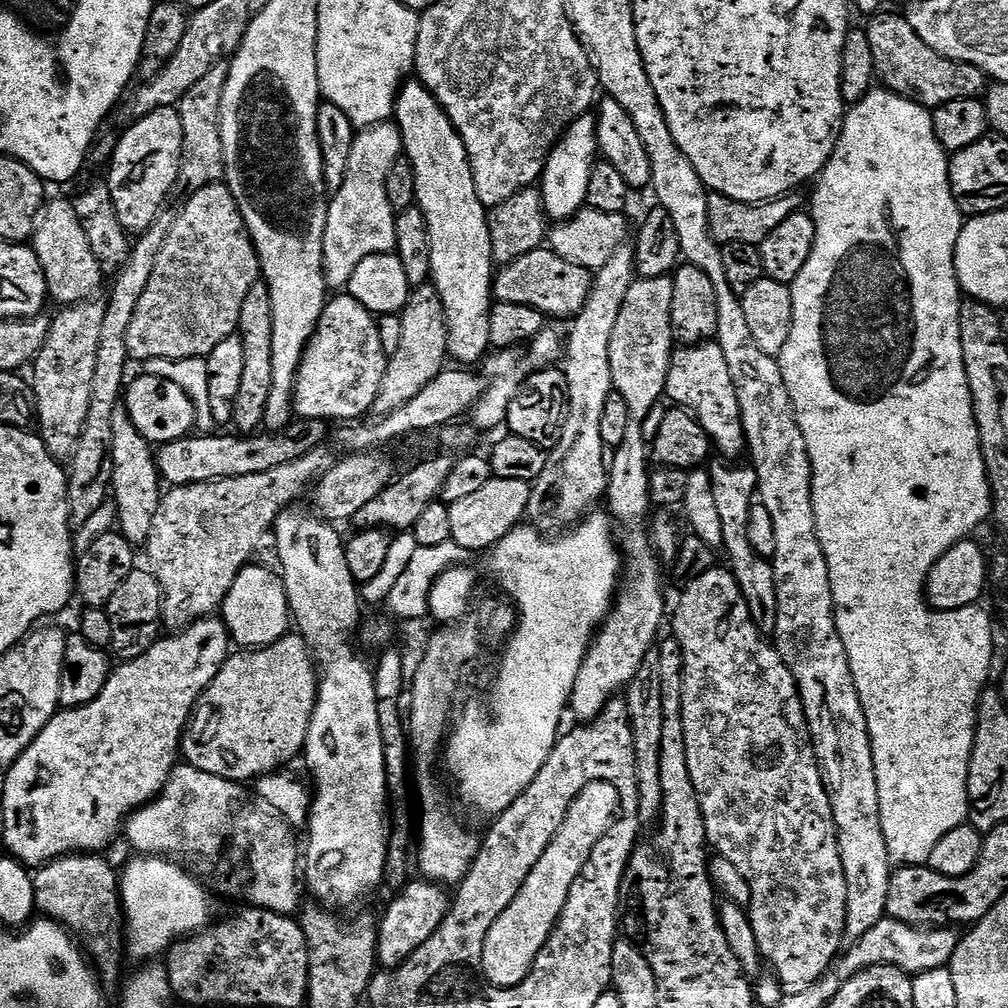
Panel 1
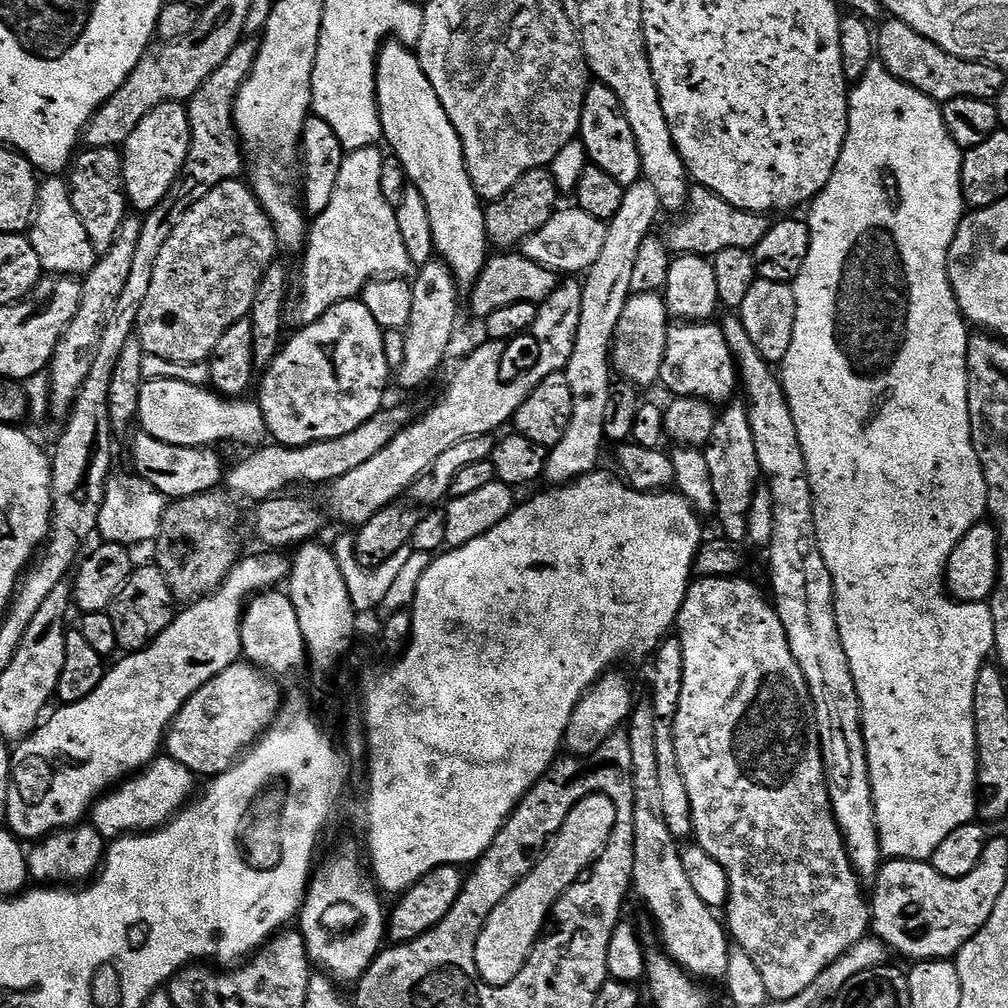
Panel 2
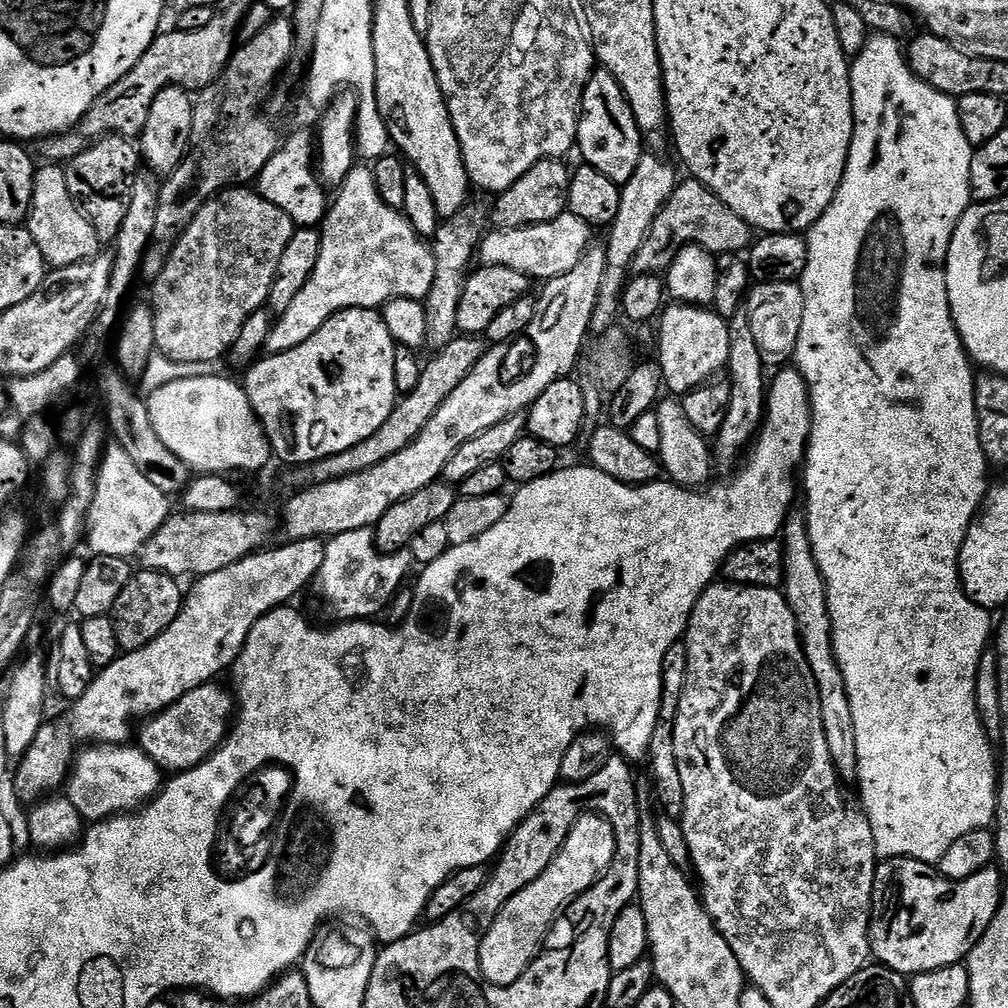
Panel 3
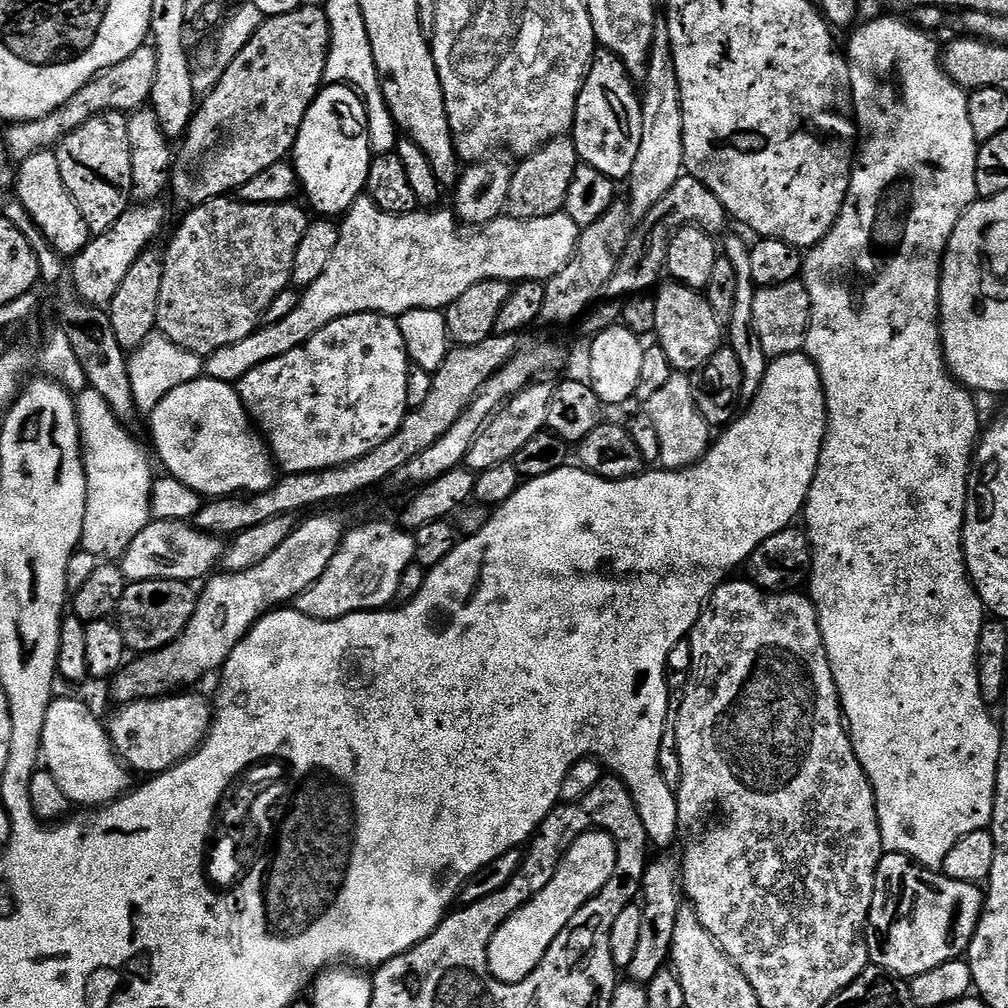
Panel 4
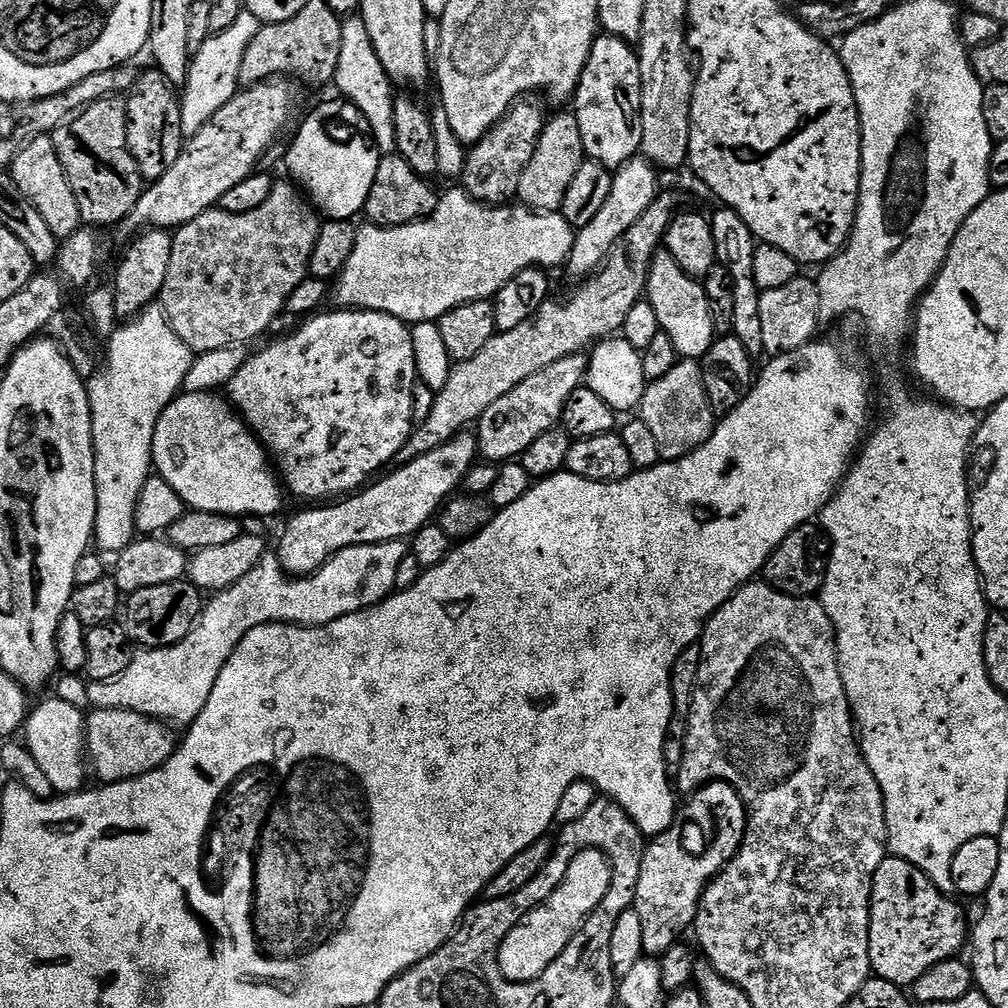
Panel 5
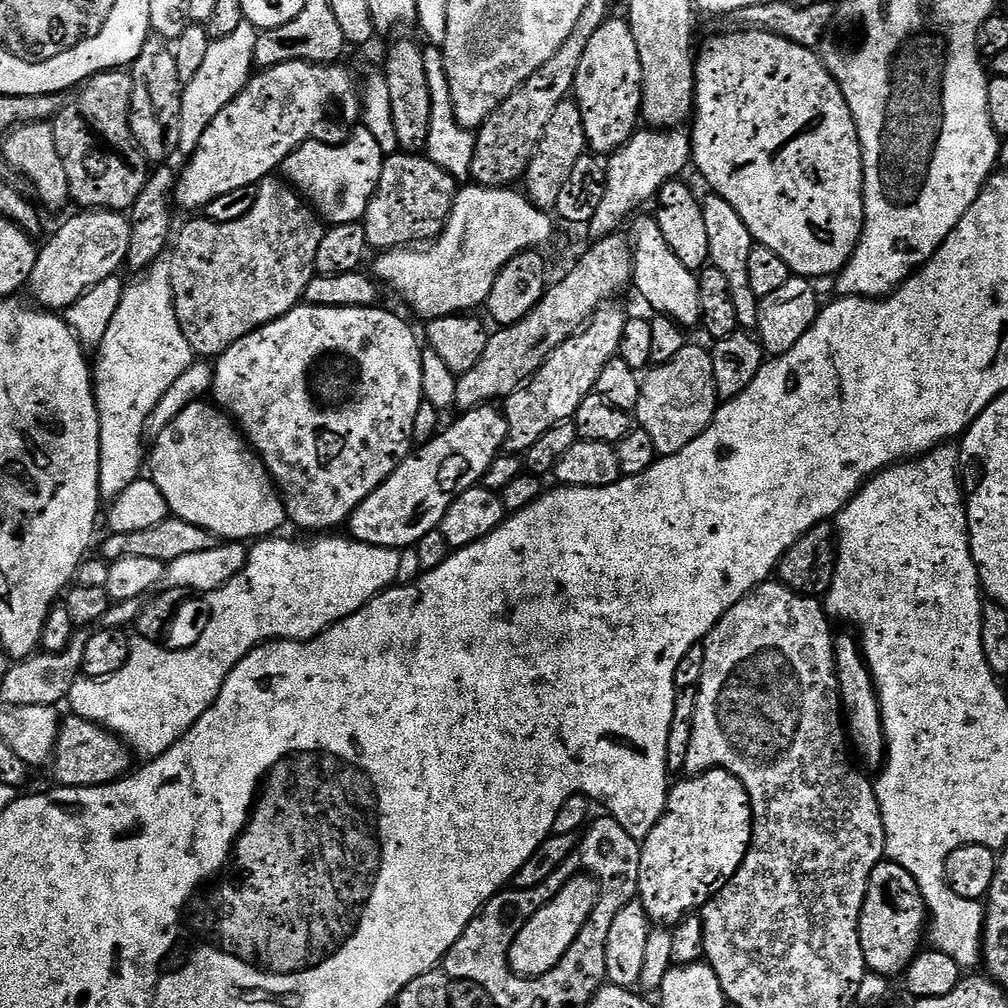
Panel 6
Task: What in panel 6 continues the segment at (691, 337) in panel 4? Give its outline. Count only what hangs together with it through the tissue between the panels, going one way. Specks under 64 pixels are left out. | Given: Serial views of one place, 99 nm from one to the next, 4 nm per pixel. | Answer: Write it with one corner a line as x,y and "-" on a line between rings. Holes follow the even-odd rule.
655,215
640,216
636,220
634,251
632,253
632,284
640,291
640,296
653,309
653,313
669,316
675,324
681,324
685,330
692,330
700,324
702,302
698,298
697,273
686,270
682,262
670,250
662,230
656,225

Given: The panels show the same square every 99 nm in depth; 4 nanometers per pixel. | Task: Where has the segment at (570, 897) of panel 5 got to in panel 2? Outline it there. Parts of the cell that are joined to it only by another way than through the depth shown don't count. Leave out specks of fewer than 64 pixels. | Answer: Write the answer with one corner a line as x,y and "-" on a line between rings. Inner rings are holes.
587,796
574,806
574,810
570,810
562,830
548,845
546,854
541,855
534,870
530,870
526,879
510,890
506,899
488,915
486,926
476,943
476,965
481,980
496,988
504,988
518,978
545,931
544,923
549,923
552,909
570,885
599,860
615,825
616,807
608,796

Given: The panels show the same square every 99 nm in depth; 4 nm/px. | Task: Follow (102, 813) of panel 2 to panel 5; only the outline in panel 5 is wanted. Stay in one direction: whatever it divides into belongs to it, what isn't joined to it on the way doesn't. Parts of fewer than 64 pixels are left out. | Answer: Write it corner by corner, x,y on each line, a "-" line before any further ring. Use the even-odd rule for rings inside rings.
44,700
29,711
22,725
22,740
28,753
50,778
53,793
67,794
85,787
86,749
84,746
84,722
86,716
68,700

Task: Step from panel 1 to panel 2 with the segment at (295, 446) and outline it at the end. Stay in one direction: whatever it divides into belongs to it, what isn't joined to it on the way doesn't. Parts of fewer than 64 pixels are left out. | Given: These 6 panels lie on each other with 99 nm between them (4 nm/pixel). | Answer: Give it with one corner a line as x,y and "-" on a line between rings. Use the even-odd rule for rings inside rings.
138,432
132,444
135,473
152,488
158,489
168,500
185,500
191,496
200,496
204,492
219,489
226,476
226,465
220,461
220,456
216,452
219,451
212,446
207,448
174,446
145,432

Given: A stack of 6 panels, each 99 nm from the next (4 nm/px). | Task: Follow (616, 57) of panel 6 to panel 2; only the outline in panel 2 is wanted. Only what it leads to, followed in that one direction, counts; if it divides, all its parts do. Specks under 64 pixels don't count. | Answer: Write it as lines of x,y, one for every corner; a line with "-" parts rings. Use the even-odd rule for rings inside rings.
589,83
582,106
578,139
588,152
589,161
606,170
606,174
610,174
614,182
627,186
641,179
640,155
634,130
630,130
630,122
626,122
626,114
622,110
622,102
618,102
618,94
614,94
614,90
610,90
605,84

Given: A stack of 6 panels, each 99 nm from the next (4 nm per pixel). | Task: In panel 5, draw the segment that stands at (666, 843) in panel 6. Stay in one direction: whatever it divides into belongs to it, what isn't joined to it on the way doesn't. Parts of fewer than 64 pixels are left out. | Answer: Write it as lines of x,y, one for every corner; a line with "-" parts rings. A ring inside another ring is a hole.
719,782
706,784
698,791
691,793
685,800
688,801
686,801
685,804
683,801
683,803
679,805
676,821
673,822
661,836
655,837
655,839
645,847
644,857
642,858
642,874
638,874
638,890
636,891
634,911
638,914
638,922
642,922
642,946
644,947
644,956
648,958
659,958
663,956
666,950
670,950
677,944
679,936
676,935
678,935
679,932
684,932
687,928
689,931
689,929
695,925
696,912
700,909
700,899
704,897
705,888
707,888
708,883
738,855
740,843
744,841
744,830
748,826
748,812
744,808
742,798
728,784

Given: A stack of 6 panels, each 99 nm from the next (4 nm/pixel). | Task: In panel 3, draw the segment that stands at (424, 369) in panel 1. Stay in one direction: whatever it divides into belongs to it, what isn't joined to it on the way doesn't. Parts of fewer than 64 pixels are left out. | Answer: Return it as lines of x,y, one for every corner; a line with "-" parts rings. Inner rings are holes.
471,201
458,214
447,217
439,230
432,237
432,249
435,254
435,278
430,294
425,296
424,305
427,312
427,345
434,350
444,348
454,340
457,332
458,304
461,302
464,281
471,265
470,258
475,257
479,244
487,233
487,220
490,212
484,205

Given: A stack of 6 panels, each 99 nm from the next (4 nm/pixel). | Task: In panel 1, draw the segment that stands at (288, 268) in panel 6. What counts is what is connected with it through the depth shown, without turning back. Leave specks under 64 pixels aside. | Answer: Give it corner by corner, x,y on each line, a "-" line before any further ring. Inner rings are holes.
217,182
206,186
194,193
189,200
183,201
180,213
172,224
172,229
167,229
164,244
160,247
158,258
154,262
154,274
150,274
150,283
146,285
146,294
138,302
138,310
134,310
134,318
130,318
130,330
126,330
126,350
133,361
141,360
198,360
207,358
226,338
237,335
240,327
240,315
242,314
242,302
246,302
246,294
250,294
250,286
254,286
261,279
260,262
256,259
256,249
252,247
252,239
248,234
248,228
244,225
242,214
234,202
234,194
230,194
228,185

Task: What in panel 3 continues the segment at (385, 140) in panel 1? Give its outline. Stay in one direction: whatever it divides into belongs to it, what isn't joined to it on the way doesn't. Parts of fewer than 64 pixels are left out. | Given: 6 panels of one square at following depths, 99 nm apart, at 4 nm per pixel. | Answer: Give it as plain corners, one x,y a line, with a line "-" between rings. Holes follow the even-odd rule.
354,166
350,174
339,185
337,194
331,201
328,212
324,215
324,223
319,229
322,238
322,254
318,254
318,266
314,266
314,274
310,274
310,282
302,286
298,298
273,323
272,333
266,345
269,353
275,354
294,350
294,346
302,346
306,338
310,338
328,321
335,312
343,308
375,308
394,299
414,299
423,301
430,294
435,278
435,254
429,241
420,236
410,226
403,211
386,206
376,189
372,177
372,169
368,166

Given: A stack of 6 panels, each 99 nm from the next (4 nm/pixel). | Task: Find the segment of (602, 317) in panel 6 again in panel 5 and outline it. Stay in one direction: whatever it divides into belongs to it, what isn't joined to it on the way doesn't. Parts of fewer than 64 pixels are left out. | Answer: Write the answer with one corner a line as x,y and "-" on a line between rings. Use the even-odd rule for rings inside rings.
584,354
558,358
558,362
546,366
546,370
538,370
538,374
530,374
526,382
518,382
510,394
502,394
498,402
486,406
486,414
480,416
474,428
479,459
497,466
515,461
526,446
542,438
546,430
557,427
570,394
585,383
588,359

